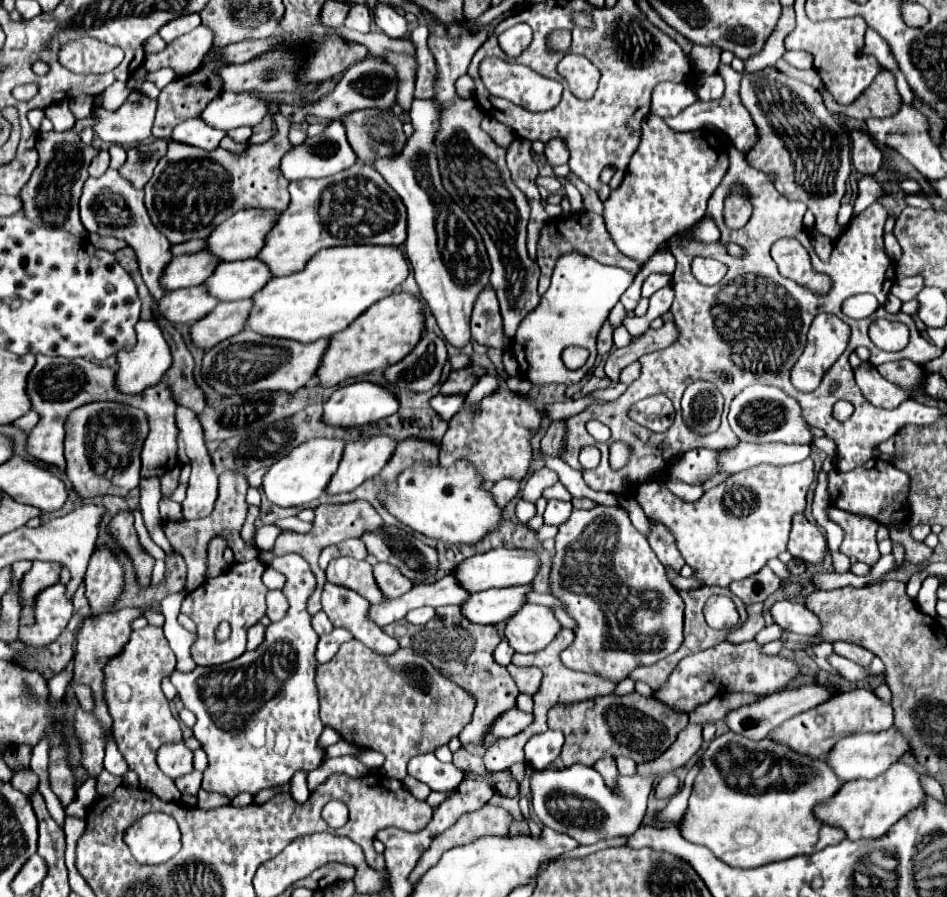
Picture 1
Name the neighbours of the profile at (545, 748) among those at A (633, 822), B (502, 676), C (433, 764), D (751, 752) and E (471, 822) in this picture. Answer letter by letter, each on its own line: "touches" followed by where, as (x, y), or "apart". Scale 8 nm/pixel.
A: touches (543, 768)
B: apart
C: apart
D: apart
E: apart

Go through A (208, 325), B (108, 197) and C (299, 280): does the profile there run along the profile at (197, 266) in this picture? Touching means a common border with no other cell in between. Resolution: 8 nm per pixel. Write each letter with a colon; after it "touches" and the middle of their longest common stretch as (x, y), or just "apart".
A: apart
B: touches (162, 273)
C: apart

